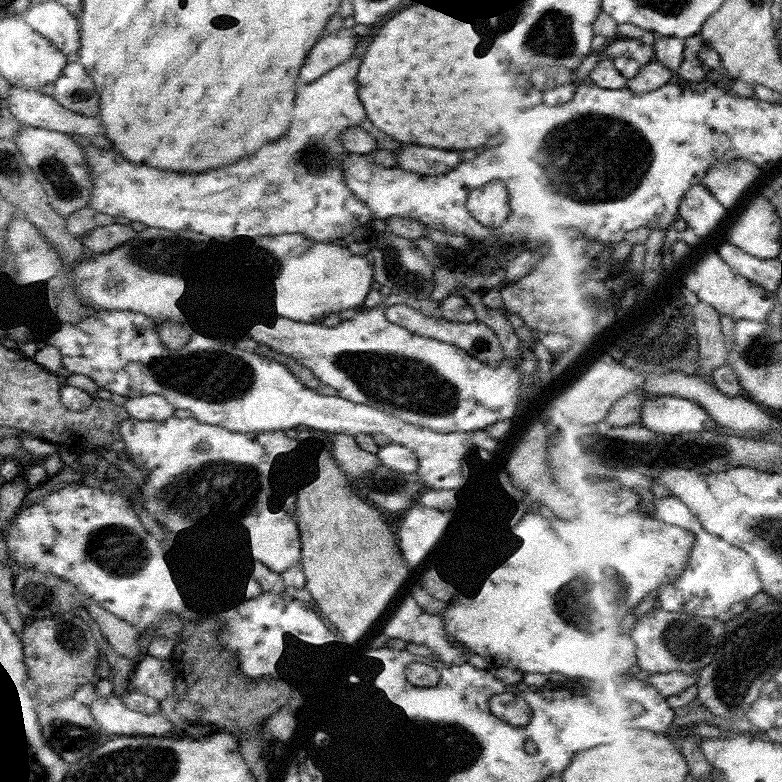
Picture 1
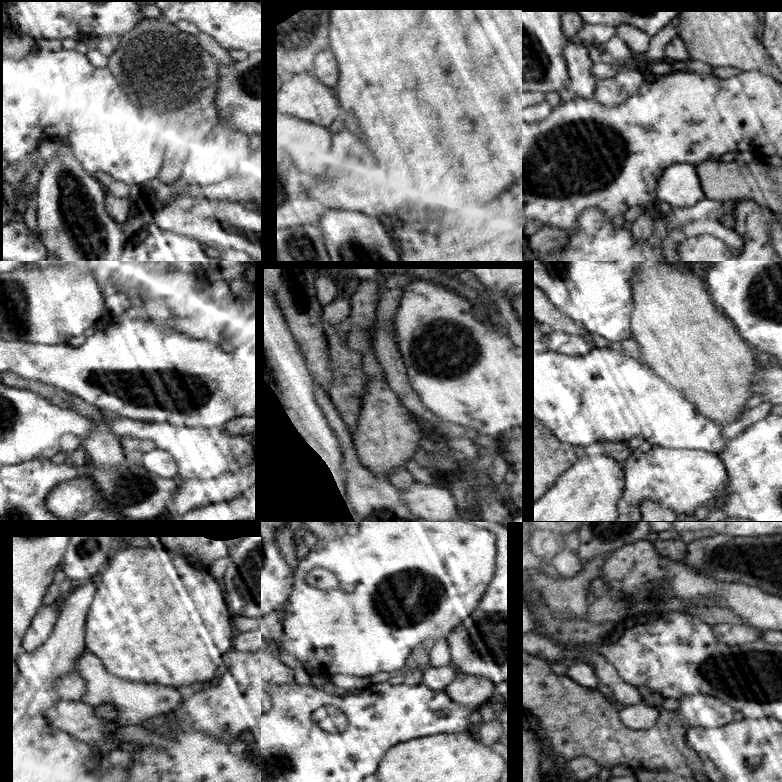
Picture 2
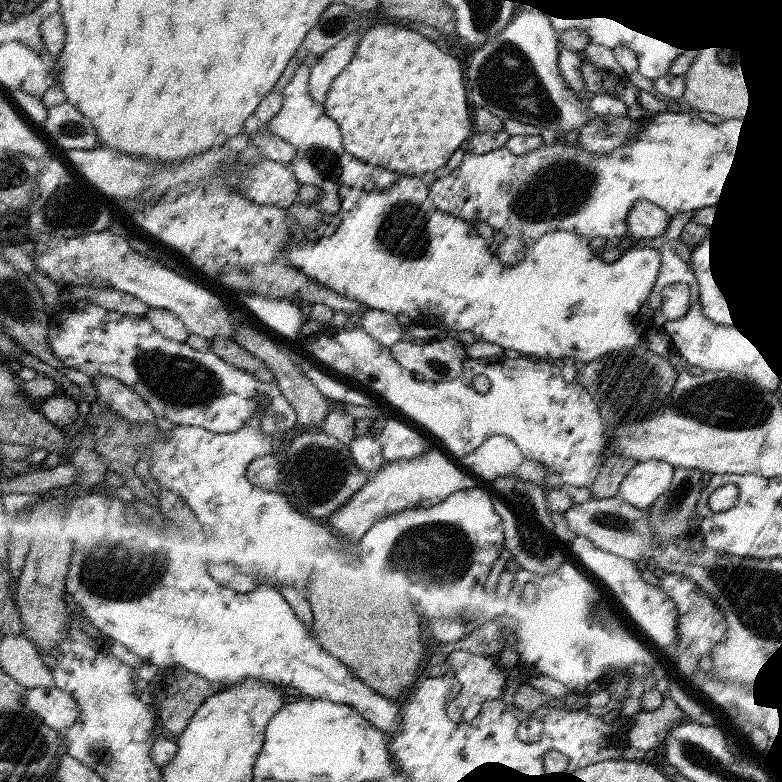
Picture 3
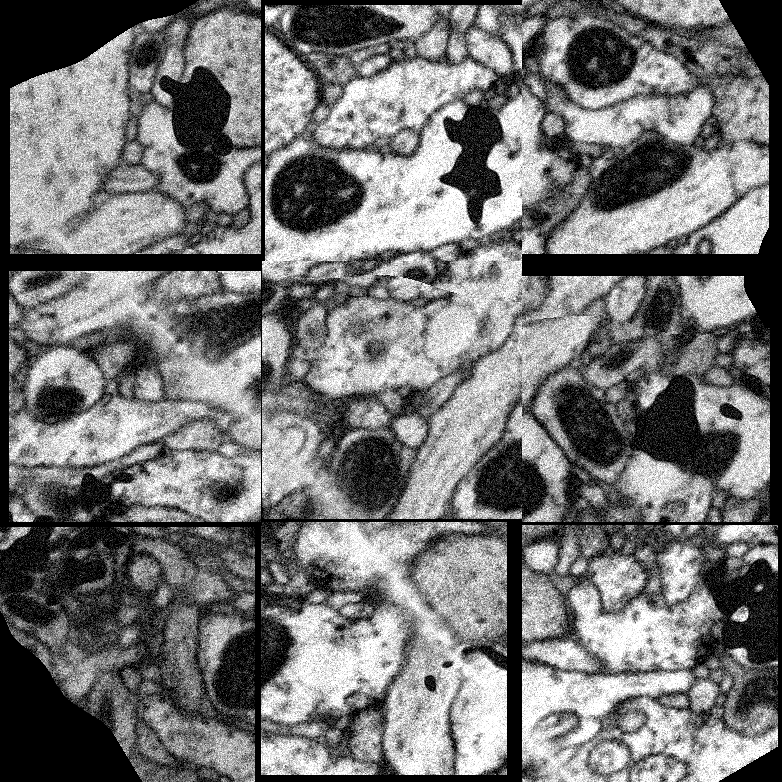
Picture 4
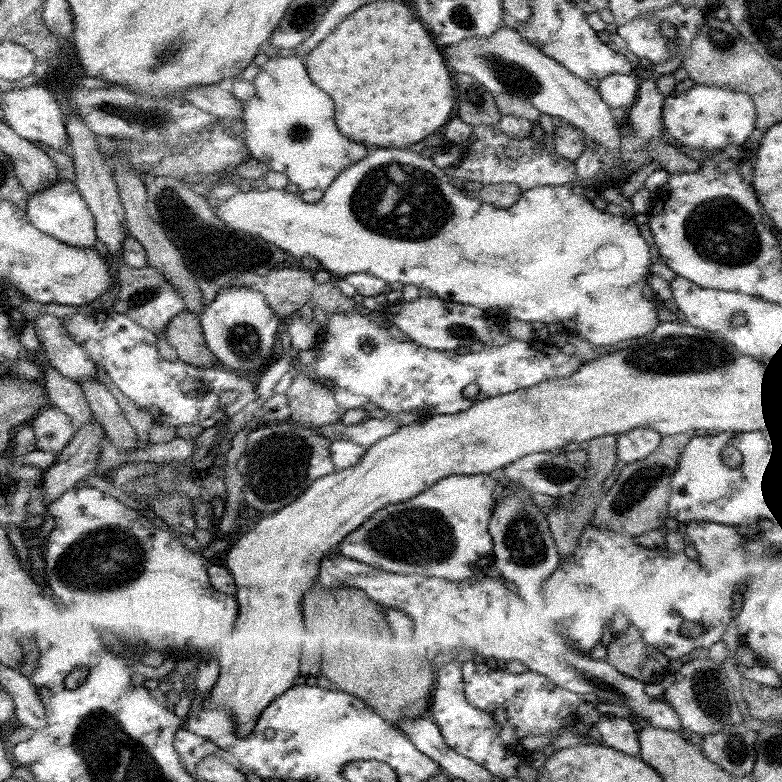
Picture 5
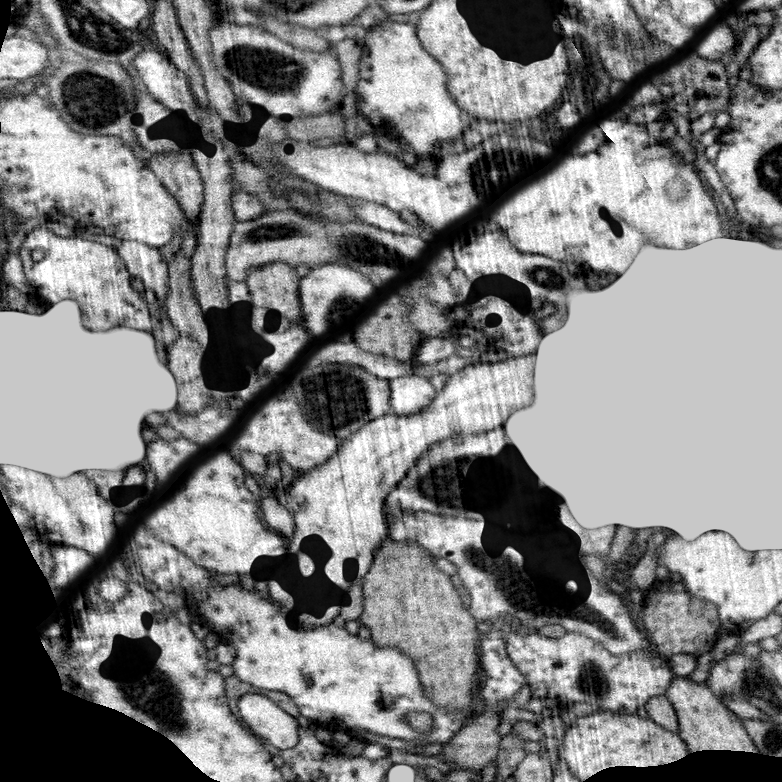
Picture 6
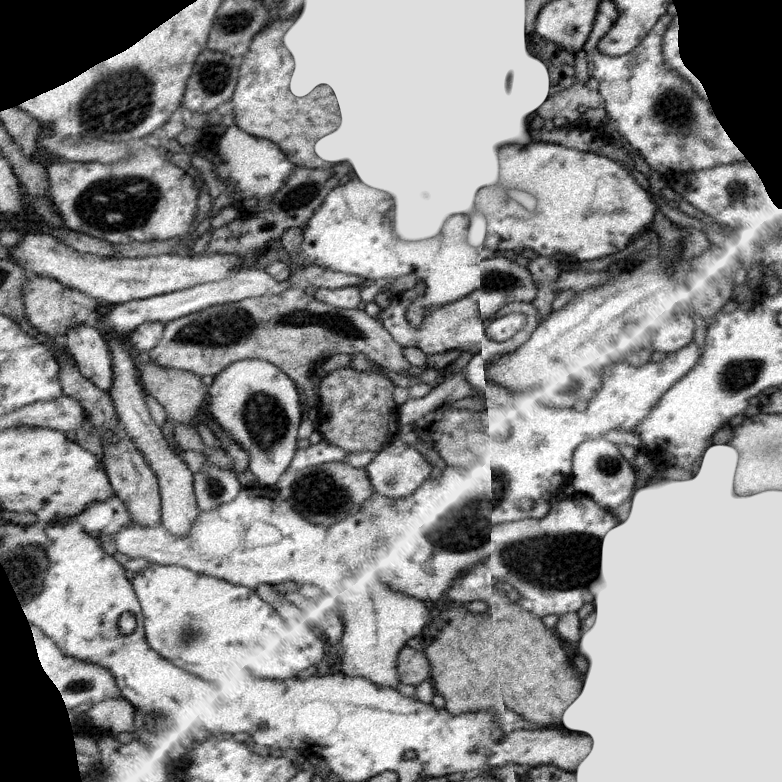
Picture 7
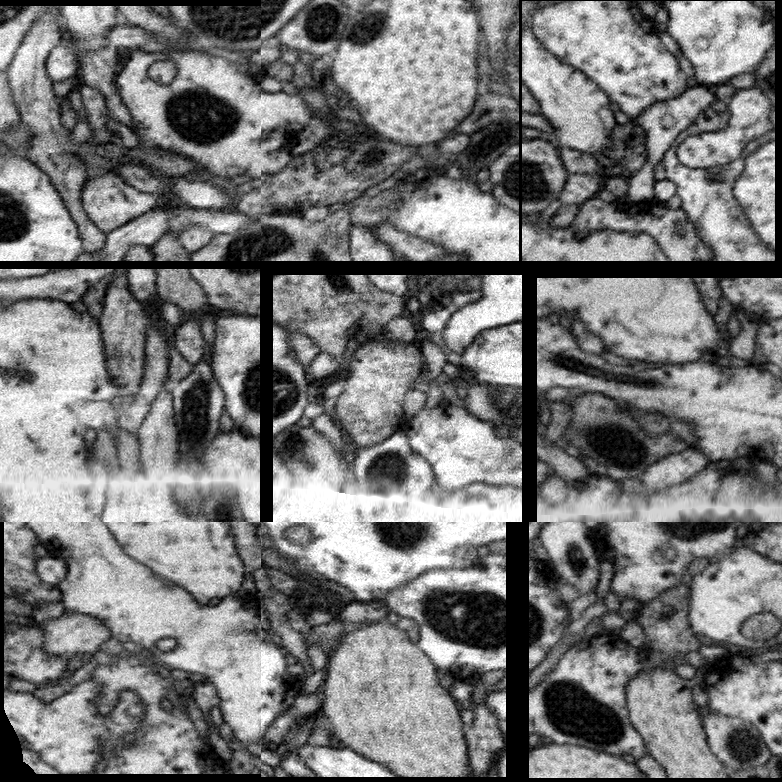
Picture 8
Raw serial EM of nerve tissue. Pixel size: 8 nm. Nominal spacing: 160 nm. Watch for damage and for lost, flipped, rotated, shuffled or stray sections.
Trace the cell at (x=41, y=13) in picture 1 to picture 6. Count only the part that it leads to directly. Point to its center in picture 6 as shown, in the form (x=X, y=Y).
(x=127, y=7)

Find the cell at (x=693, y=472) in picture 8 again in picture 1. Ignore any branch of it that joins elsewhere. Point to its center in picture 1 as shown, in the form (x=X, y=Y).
(x=671, y=415)

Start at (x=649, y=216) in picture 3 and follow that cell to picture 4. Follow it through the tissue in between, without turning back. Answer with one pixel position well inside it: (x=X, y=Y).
(x=492, y=51)

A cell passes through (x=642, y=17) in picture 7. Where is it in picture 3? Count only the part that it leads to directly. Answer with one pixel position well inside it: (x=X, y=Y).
(x=677, y=161)

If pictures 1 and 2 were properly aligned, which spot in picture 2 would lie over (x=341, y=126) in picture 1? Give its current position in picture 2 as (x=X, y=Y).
(x=71, y=678)

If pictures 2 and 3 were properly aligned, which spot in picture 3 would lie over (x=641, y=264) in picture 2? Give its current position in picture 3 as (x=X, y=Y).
(x=300, y=508)

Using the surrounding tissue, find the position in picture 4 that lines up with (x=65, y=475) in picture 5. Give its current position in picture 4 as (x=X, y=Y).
(x=185, y=607)

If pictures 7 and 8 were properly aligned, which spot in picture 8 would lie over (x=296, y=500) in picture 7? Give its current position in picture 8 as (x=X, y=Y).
(x=281, y=461)

